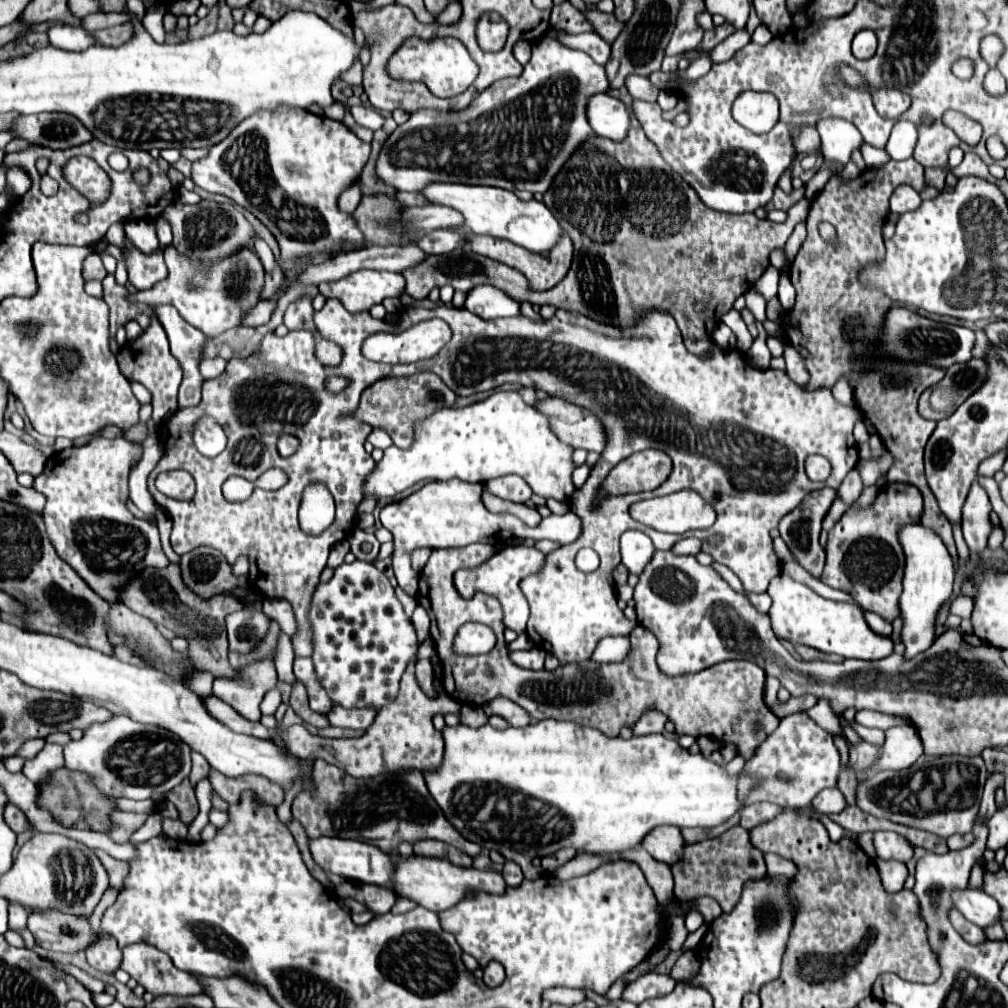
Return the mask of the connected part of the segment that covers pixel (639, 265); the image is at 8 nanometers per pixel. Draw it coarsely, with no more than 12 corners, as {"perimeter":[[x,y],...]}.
{"perimeter":[[640,127],[592,137],[544,203],[574,267],[534,291],[470,249],[402,273],[634,327],[720,317],[808,213],[708,209]]}

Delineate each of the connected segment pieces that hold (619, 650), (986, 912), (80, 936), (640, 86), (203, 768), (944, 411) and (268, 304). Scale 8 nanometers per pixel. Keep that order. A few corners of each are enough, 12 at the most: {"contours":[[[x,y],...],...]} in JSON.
{"contours":[[[624,635],[604,637],[592,659],[598,663],[622,661],[630,649]],[[980,889],[954,895],[954,907],[986,929],[1002,921],[1000,905]],[[58,911],[28,915],[40,947],[66,953],[96,937],[88,919]],[[630,77],[626,87],[634,99],[656,101],[658,87],[648,77]],[[192,751],[192,785],[208,773],[210,769],[200,753]],[[984,359],[952,365],[926,389],[918,411],[946,419],[988,377]],[[278,295],[256,305],[246,317],[246,325],[264,325],[270,321]]]}

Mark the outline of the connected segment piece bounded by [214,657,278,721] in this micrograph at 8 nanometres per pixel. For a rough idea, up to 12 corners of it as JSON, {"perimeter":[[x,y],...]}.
{"perimeter":[[270,657],[216,677],[214,695],[260,721],[260,701],[278,677]]}

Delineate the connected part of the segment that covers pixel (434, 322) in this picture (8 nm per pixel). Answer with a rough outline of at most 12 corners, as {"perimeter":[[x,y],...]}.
{"perimeter":[[442,319],[399,334],[374,334],[363,355],[375,362],[434,357],[450,341]]}

